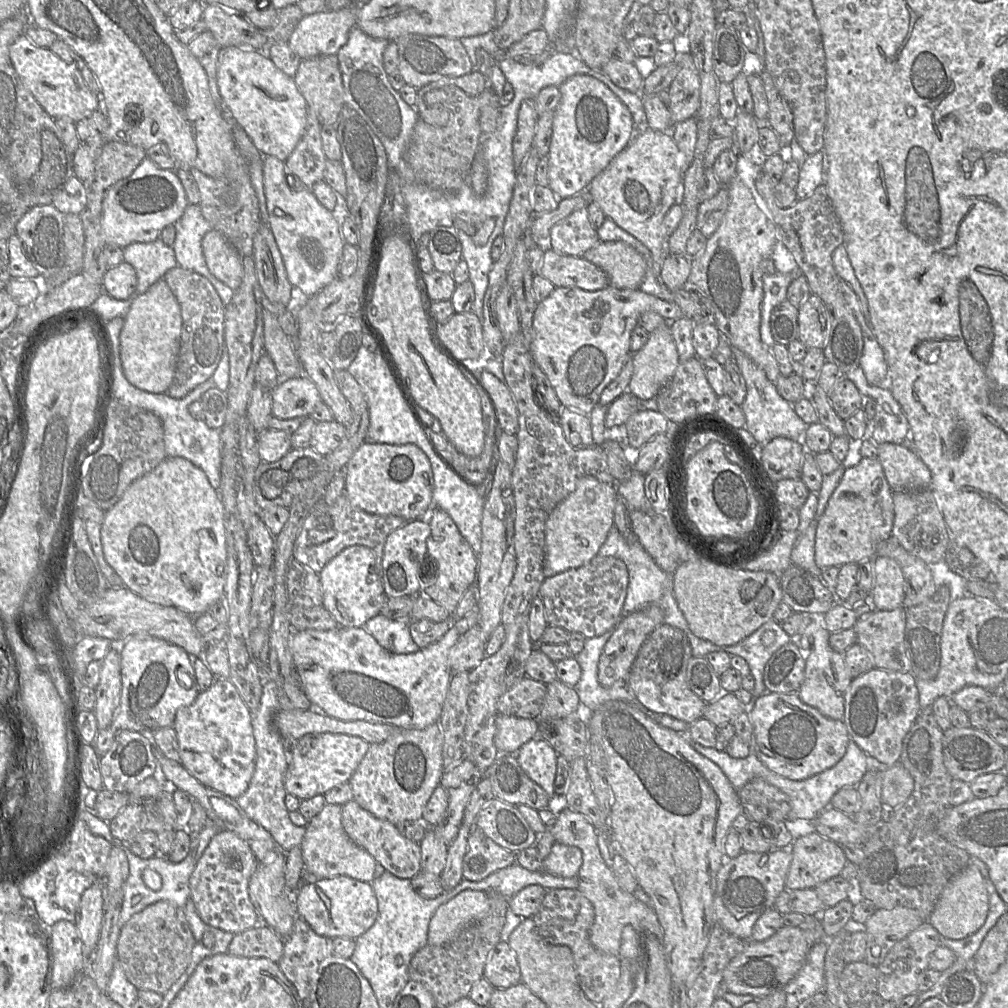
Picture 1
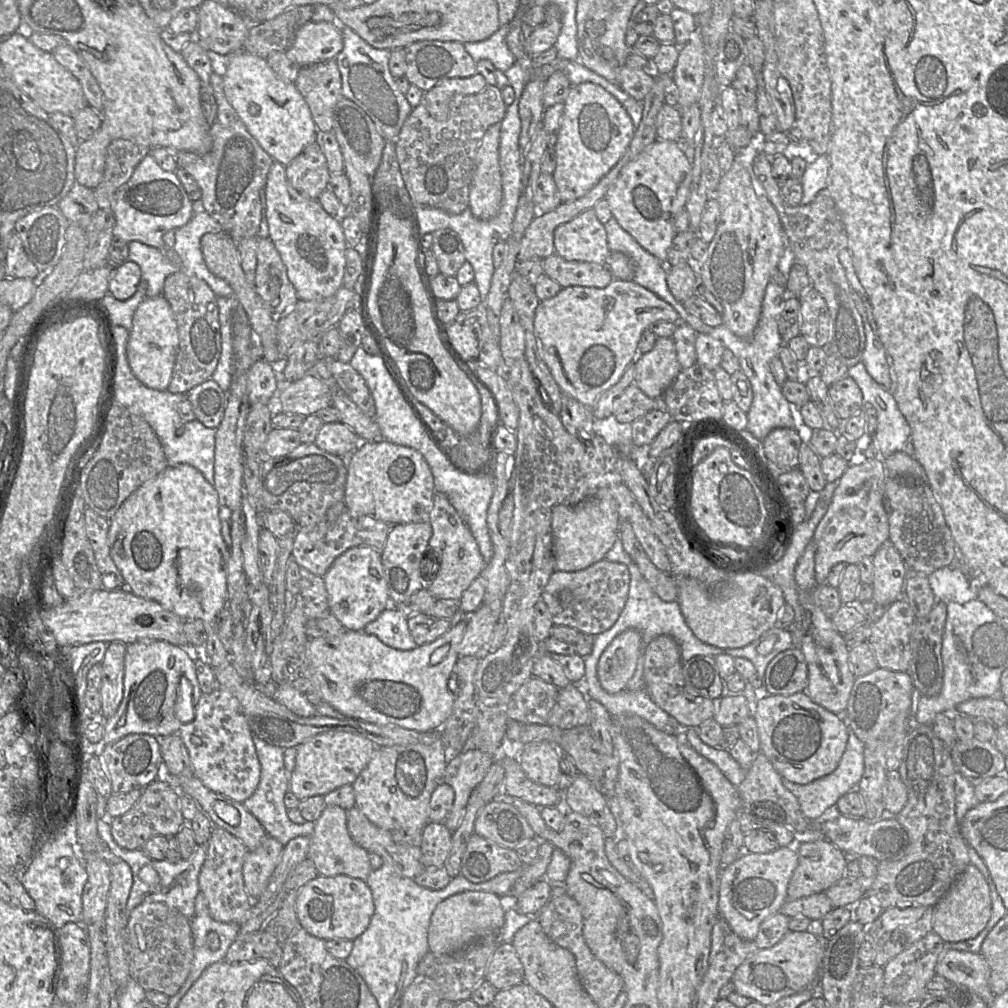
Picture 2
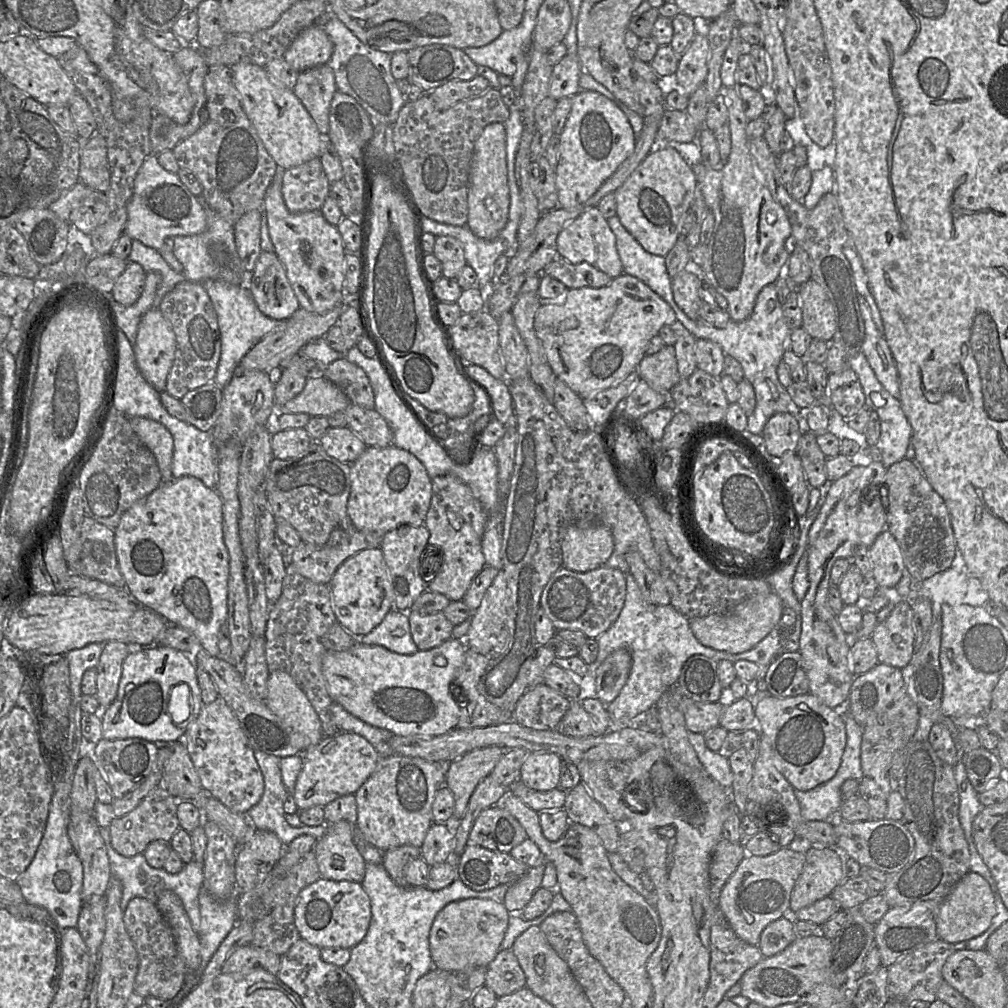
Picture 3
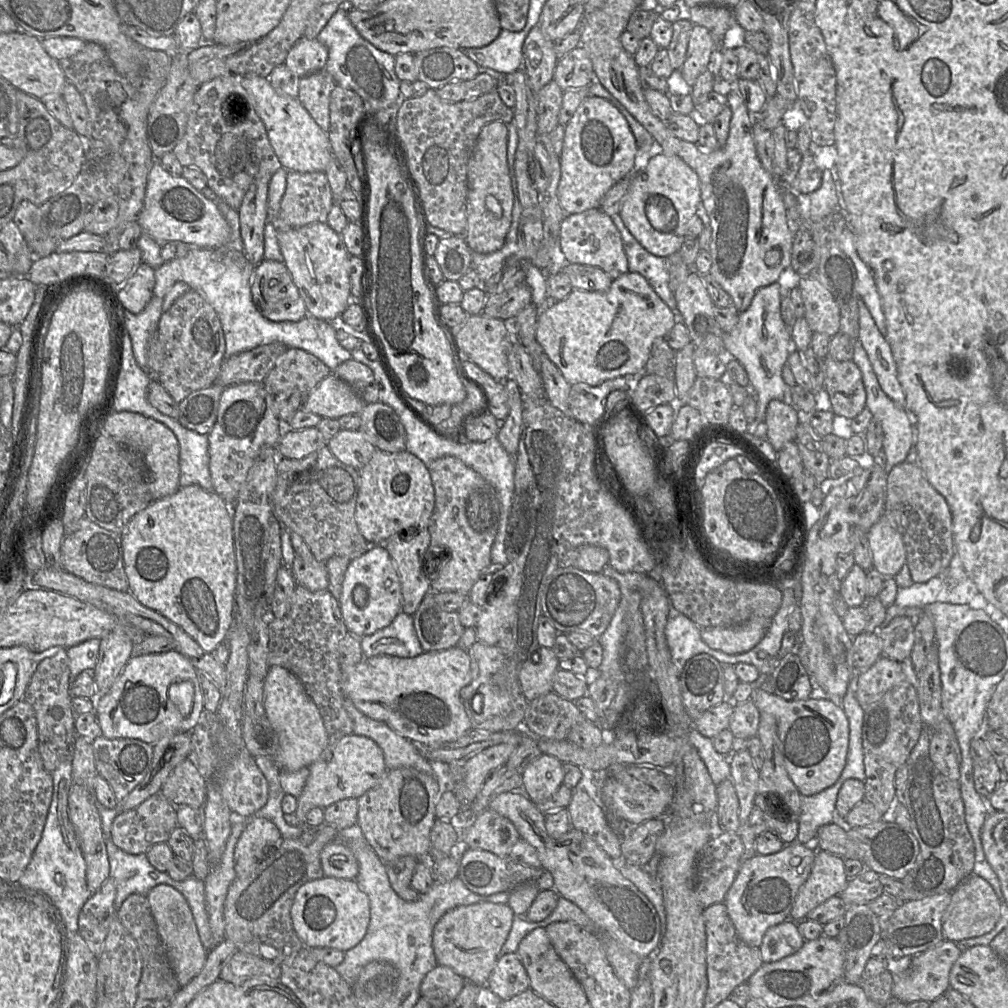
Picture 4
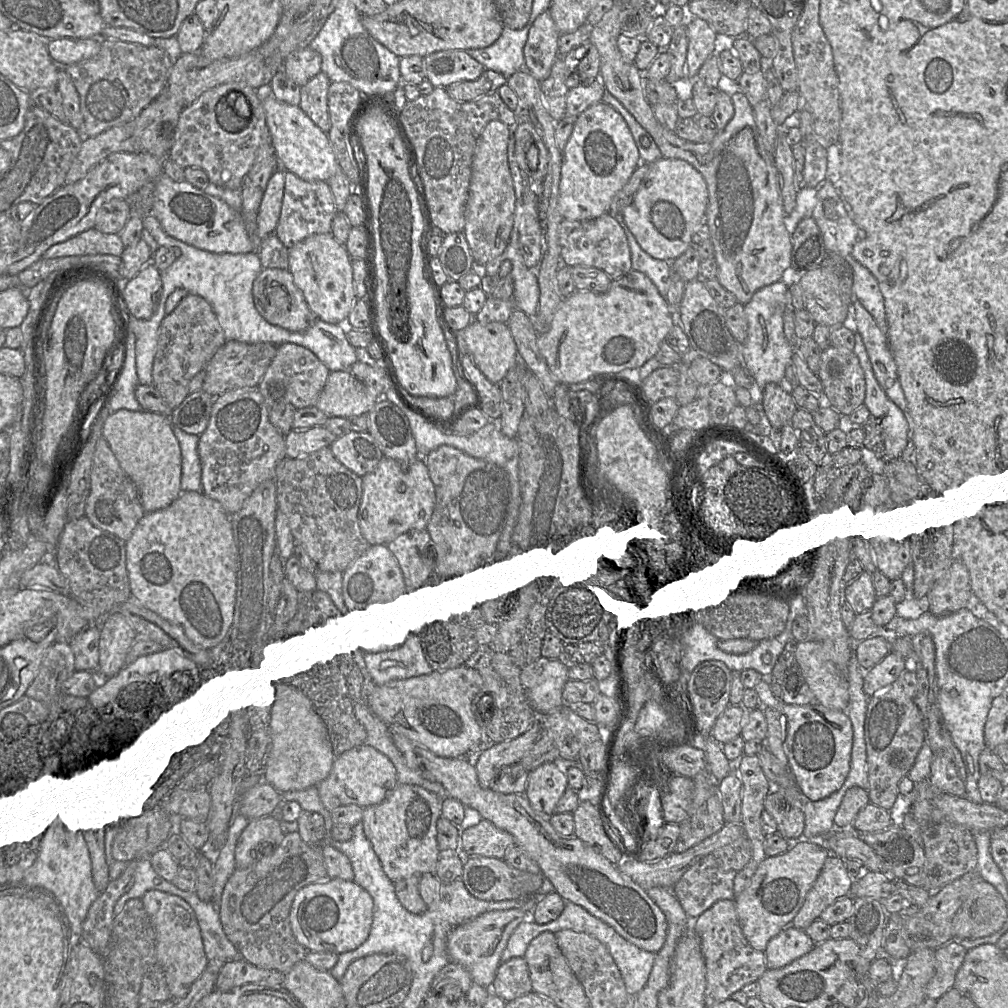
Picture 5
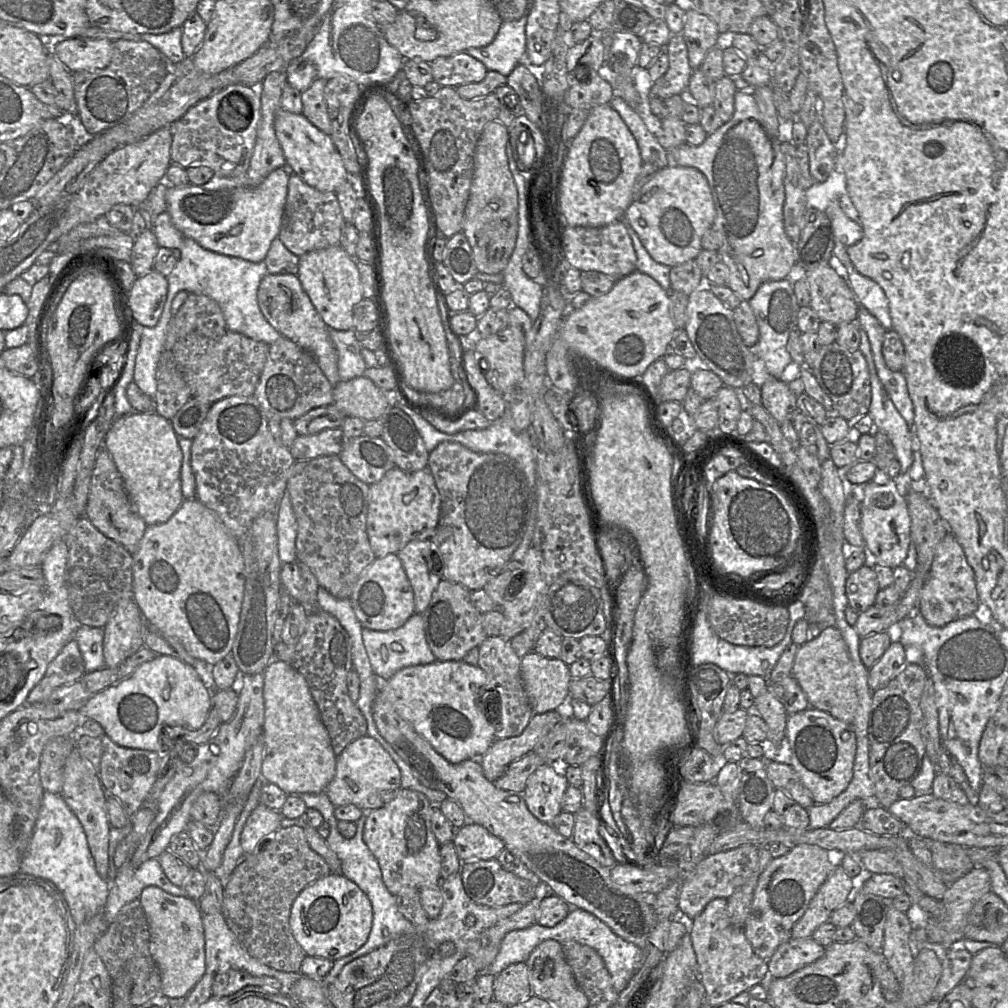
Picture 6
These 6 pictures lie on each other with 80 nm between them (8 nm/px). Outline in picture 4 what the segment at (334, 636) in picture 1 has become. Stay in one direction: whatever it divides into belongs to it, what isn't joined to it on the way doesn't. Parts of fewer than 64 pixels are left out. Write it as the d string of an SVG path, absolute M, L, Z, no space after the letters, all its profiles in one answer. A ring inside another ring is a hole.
M454 646L440 651L425 651L411 658L403 658L390 655L378 655L370 658L363 658L361 662L357 663L351 668L345 668L342 671L342 690L345 698L351 699L354 706L365 715L375 720L384 722L399 735L412 741L417 745L433 745L452 742L461 737L466 732L468 732L470 729L473 729L471 726L470 719L466 713L464 703L460 697L460 691L463 687L467 686L470 681L470 658L467 651L463 650L459 646Z

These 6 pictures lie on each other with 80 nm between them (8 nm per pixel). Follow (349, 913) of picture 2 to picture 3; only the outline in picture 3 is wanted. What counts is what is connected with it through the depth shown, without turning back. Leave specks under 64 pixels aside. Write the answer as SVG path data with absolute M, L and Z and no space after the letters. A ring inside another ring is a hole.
M319 878L301 890L294 908L300 938L319 948L351 949L365 936L370 919L370 900L361 883Z

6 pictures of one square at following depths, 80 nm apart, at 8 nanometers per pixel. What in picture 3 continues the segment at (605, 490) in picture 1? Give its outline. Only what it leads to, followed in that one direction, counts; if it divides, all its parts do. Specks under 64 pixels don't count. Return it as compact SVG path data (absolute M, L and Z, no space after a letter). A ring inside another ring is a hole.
M603 524L569 525L563 530L562 566L585 573L604 565L614 551L613 536Z

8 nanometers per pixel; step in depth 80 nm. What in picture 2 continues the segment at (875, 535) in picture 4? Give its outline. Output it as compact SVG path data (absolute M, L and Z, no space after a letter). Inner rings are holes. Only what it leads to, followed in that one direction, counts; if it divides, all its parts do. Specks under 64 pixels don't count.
M884 542L871 557L873 564L872 599L888 607L900 599L905 582L906 565L894 545Z

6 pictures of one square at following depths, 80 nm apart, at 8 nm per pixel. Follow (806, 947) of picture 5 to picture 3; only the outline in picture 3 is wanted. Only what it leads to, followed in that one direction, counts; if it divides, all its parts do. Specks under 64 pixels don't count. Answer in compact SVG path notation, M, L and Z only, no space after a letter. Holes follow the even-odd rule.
M781 917L764 928L758 947L763 957L771 957L782 952L797 938L794 923Z

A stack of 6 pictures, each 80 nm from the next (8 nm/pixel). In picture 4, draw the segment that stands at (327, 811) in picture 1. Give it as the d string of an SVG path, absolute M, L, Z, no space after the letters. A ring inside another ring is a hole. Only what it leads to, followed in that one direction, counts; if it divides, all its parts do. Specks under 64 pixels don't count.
M332 841L324 846L320 861L325 877L355 880L358 874L358 863L353 853L345 845Z

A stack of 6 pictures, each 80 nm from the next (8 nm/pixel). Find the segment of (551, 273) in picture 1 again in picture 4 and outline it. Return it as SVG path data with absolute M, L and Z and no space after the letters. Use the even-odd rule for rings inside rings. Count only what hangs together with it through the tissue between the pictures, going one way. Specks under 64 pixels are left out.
M568 263L561 272L568 275L574 289L602 292L608 290L613 281L601 268L591 265Z

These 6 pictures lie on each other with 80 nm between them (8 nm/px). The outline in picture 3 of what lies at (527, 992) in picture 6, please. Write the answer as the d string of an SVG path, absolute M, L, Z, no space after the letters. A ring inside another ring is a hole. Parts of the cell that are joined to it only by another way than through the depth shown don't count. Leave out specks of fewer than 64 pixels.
M500 949L486 967L485 985L498 997L526 987L526 977L512 949Z

